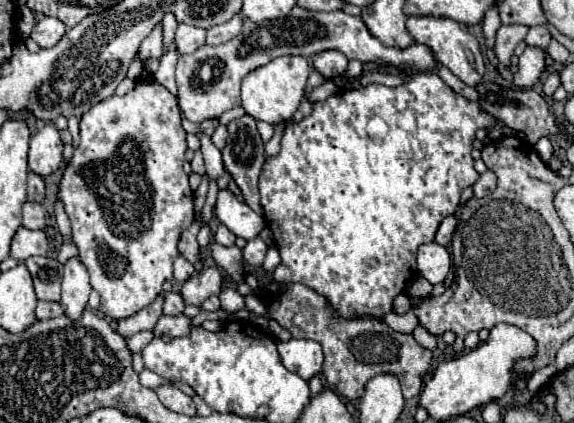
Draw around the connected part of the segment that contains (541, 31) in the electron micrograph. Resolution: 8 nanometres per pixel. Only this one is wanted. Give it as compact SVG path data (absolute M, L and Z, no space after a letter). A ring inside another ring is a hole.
M536 24L536 26L530 26L525 43L528 46L538 46L538 48L546 48L548 42L552 40L548 28L544 24Z

